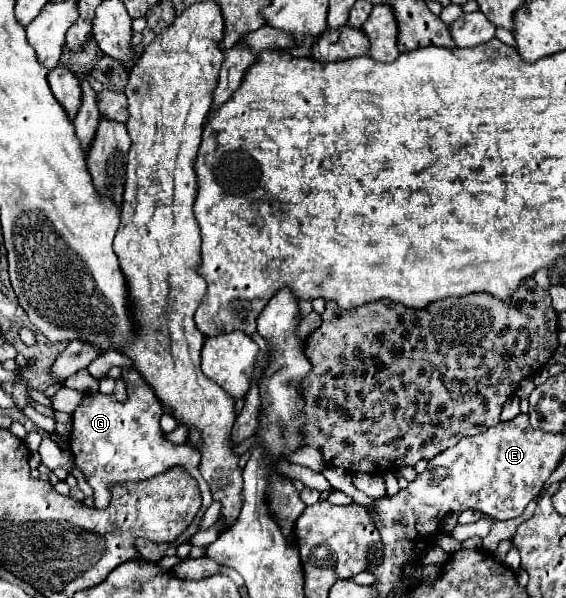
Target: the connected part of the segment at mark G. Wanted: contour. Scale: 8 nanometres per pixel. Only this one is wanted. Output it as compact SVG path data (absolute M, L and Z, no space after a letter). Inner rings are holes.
M124 370L124 380L128 384L126 402L118 402L114 396L106 396L102 392L86 392L80 406L72 414L70 450L74 454L74 464L82 470L88 484L92 486L94 506L98 509L108 507L111 500L110 486L114 482L146 480L166 472L170 466L180 464L196 478L202 492L202 506L194 518L194 526L200 526L206 508L212 504L210 486L200 474L202 454L192 446L176 446L164 438L160 428L162 408L138 372Z

